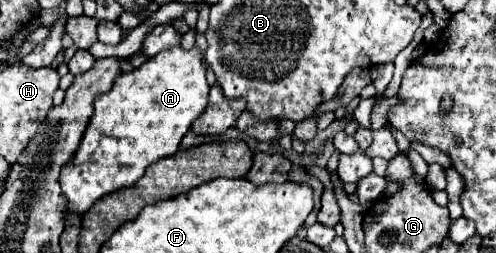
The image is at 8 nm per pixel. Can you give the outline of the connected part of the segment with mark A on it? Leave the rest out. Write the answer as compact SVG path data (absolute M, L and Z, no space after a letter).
M176 47L170 51L160 51L158 55L150 57L142 67L134 69L132 73L122 73L114 81L114 87L108 93L96 95L94 115L90 117L90 123L80 141L80 147L76 155L62 167L62 173L60 173L62 193L68 199L64 215L68 217L70 213L74 213L82 217L102 195L112 193L120 187L134 185L144 175L150 163L162 157L174 155L178 151L182 137L188 133L192 121L206 109L208 91L210 91L210 85L206 81L206 65L202 63L200 51L196 47L190 51Z

